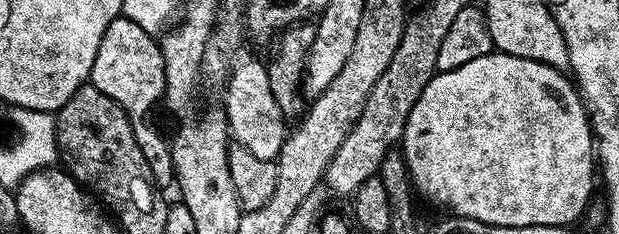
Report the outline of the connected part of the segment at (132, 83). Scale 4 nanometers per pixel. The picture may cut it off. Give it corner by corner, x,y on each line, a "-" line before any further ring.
115,17
101,39
101,47
97,47
97,59
93,59
89,81
97,87
97,91
105,91
105,95
118,103
128,117
135,119
131,122
133,135
137,139
137,147
141,147
141,155
145,155
152,182
159,187
172,184
175,181
175,168
168,138
163,138
149,122
138,121
138,117
150,111
151,105
162,102
165,97
165,59
160,42
128,17

